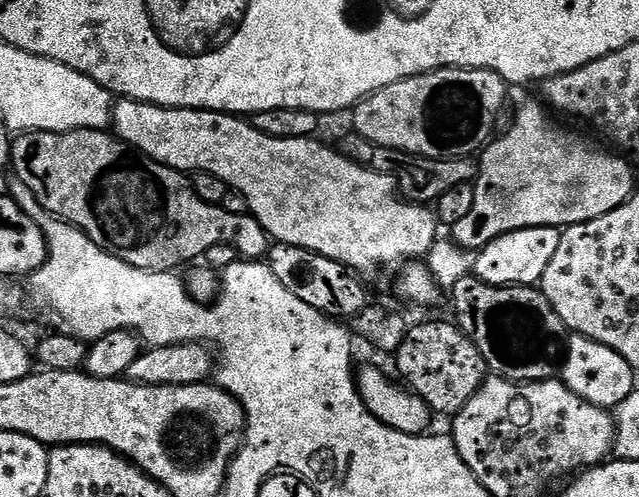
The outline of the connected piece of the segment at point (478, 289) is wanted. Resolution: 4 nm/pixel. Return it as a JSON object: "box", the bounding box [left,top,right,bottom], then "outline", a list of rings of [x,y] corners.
{"box":[450,273,570,383],"outline":[[[475,273],[462,277],[458,285],[450,289],[452,307],[456,310],[454,322],[468,339],[482,353],[487,370],[503,379],[513,379],[516,383],[541,383],[555,379],[564,365],[564,352],[568,350],[570,332],[567,325],[554,313],[550,301],[546,301],[543,291],[531,287],[495,287],[482,281]]]}

